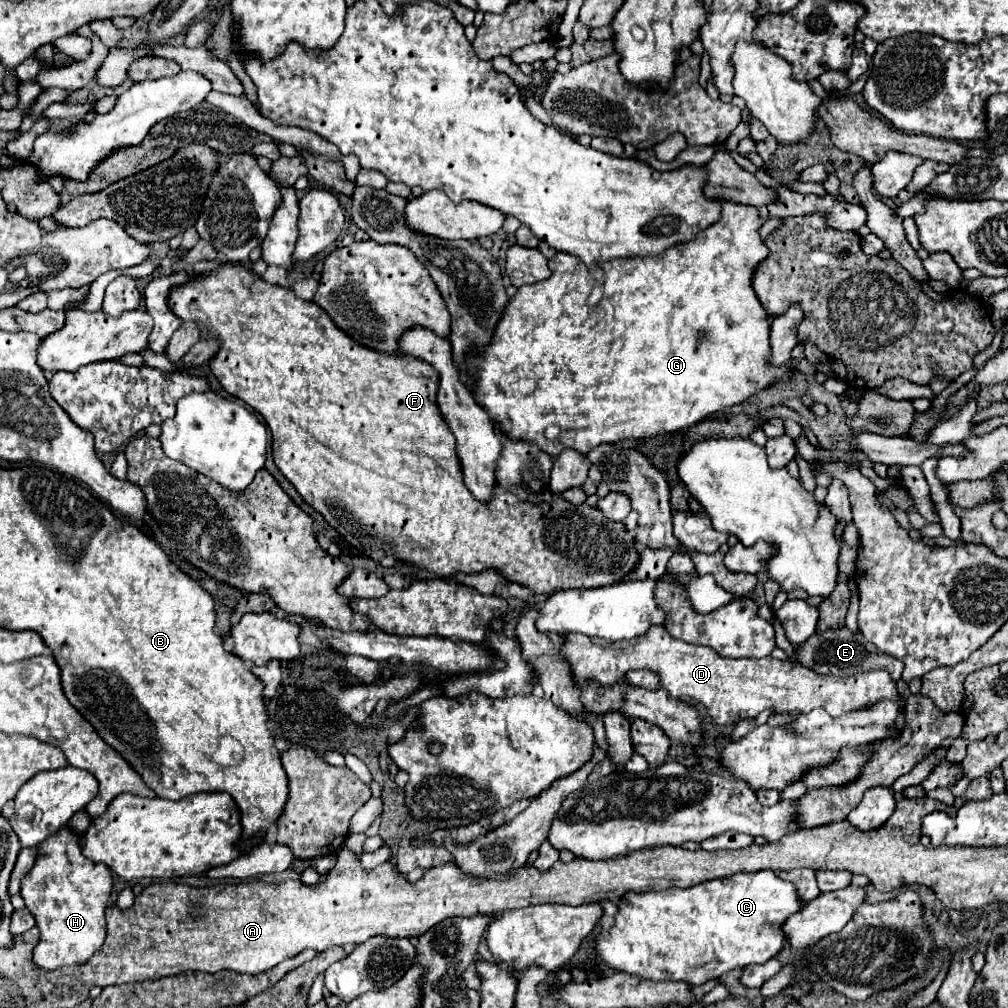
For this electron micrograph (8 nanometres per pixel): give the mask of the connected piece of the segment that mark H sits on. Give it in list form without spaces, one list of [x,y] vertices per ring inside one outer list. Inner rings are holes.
[[[67,826],[61,828],[55,836],[47,836],[37,846],[37,858],[33,868],[21,880],[21,896],[25,908],[33,914],[35,926],[39,928],[39,942],[33,950],[33,960],[39,968],[55,970],[59,966],[83,964],[87,962],[105,940],[105,908],[111,902],[111,872],[103,864],[95,864],[81,854],[81,836],[73,834]]]

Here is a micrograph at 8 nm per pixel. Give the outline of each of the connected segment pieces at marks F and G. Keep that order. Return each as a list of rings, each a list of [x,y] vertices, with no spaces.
[[[225,264],[219,270],[215,270],[209,276],[195,278],[187,282],[181,288],[175,288],[169,296],[169,306],[171,310],[183,320],[195,320],[201,324],[201,338],[205,332],[211,332],[213,336],[221,338],[221,350],[215,354],[211,360],[211,372],[217,376],[221,386],[235,398],[243,400],[247,406],[251,406],[257,414],[263,416],[267,422],[271,436],[273,436],[273,460],[277,468],[283,472],[283,476],[295,486],[295,490],[301,494],[301,498],[315,508],[331,528],[335,528],[353,548],[363,552],[367,558],[379,562],[381,566],[389,568],[395,564],[415,564],[417,568],[429,570],[437,574],[439,578],[455,576],[459,572],[463,574],[479,574],[483,570],[497,570],[507,582],[515,582],[519,586],[529,588],[535,594],[553,594],[559,590],[567,588],[601,588],[601,586],[613,586],[623,582],[633,568],[637,566],[639,560],[639,548],[635,546],[635,538],[631,532],[625,528],[623,522],[613,522],[599,512],[597,506],[589,504],[571,504],[563,500],[561,496],[555,496],[551,504],[531,504],[525,500],[519,500],[511,496],[507,490],[495,486],[495,496],[487,500],[487,504],[479,504],[475,496],[467,490],[459,466],[459,458],[455,454],[455,436],[451,434],[449,426],[443,422],[443,416],[439,412],[439,406],[435,404],[437,388],[439,388],[439,372],[409,354],[381,354],[377,350],[361,348],[355,340],[349,340],[345,332],[341,332],[333,320],[315,304],[315,302],[305,302],[293,294],[293,290],[269,284],[261,280],[253,270],[249,270],[243,264]]]
[[[721,202],[721,220],[705,228],[705,232],[699,232],[699,236],[687,244],[677,244],[675,248],[667,248],[667,252],[661,252],[659,256],[627,256],[619,260],[607,260],[603,264],[603,298],[597,306],[589,306],[589,296],[591,290],[595,288],[595,278],[589,274],[587,266],[571,256],[557,252],[549,260],[549,268],[553,270],[551,278],[531,284],[531,286],[521,286],[517,296],[509,302],[509,306],[503,312],[503,318],[499,320],[493,340],[487,348],[479,352],[479,356],[467,356],[467,368],[471,376],[475,378],[475,392],[477,392],[477,402],[485,404],[489,408],[489,414],[493,420],[499,424],[499,432],[503,438],[511,440],[527,440],[531,444],[537,444],[543,452],[549,456],[557,458],[561,450],[565,448],[575,448],[581,454],[587,454],[591,448],[609,442],[621,442],[627,438],[655,438],[661,434],[671,434],[677,430],[691,428],[705,418],[713,416],[715,412],[737,406],[751,398],[753,394],[779,384],[779,382],[789,382],[793,366],[787,362],[787,366],[771,366],[771,346],[769,346],[769,328],[771,328],[771,318],[767,316],[765,308],[759,304],[759,298],[755,296],[751,288],[751,276],[755,274],[755,268],[759,262],[765,260],[767,256],[767,246],[759,236],[759,228],[765,224],[765,218],[759,216],[759,210],[755,206],[745,206],[745,204],[733,204],[733,202]]]

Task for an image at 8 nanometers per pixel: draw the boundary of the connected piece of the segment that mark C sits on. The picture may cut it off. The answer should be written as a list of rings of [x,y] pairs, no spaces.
[[[773,870],[733,874],[691,888],[667,888],[661,892],[643,894],[631,892],[619,906],[615,926],[597,936],[595,952],[615,970],[657,982],[683,980],[691,986],[701,986],[729,970],[741,970],[749,964],[765,964],[767,960],[775,958],[787,944],[787,934],[781,926],[801,906],[803,902],[797,896],[797,888],[791,882],[781,880]]]

